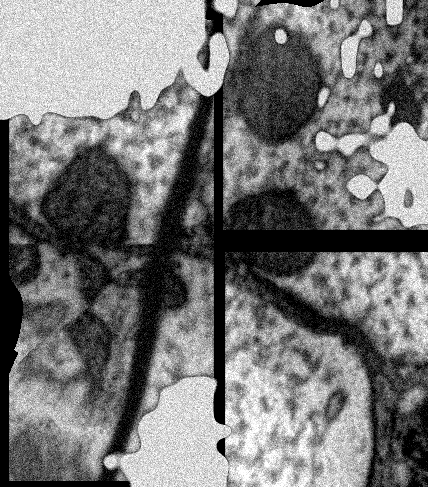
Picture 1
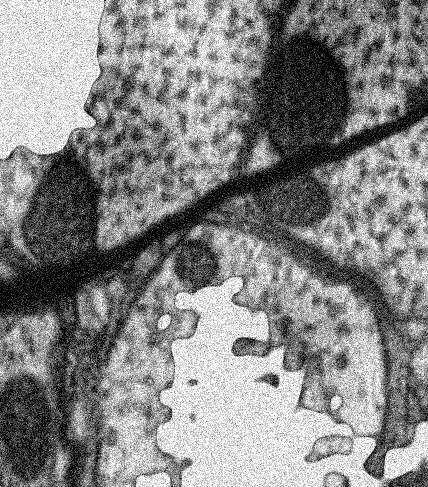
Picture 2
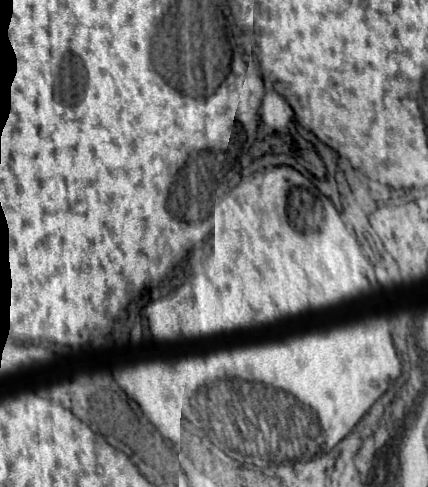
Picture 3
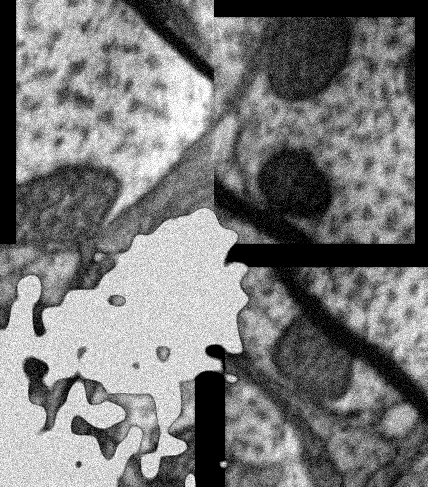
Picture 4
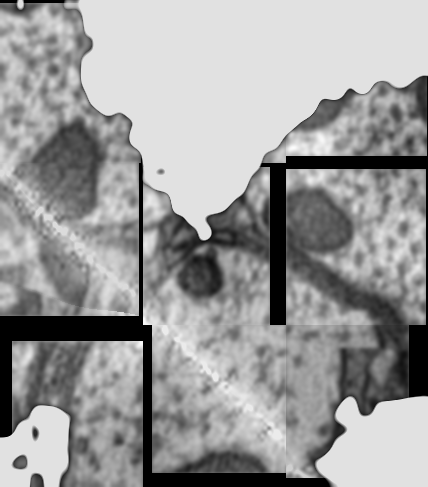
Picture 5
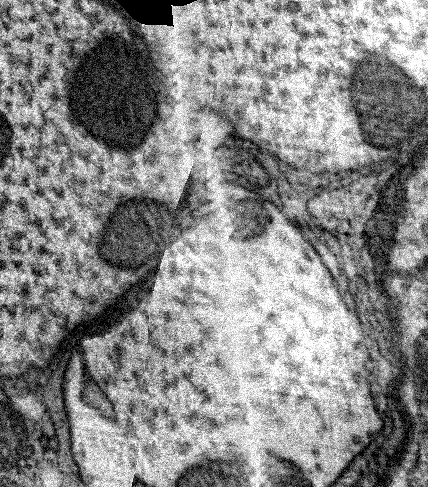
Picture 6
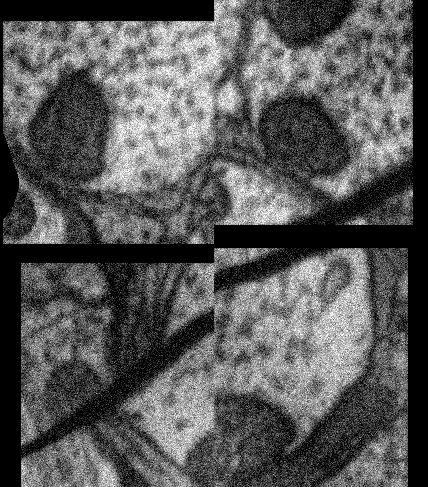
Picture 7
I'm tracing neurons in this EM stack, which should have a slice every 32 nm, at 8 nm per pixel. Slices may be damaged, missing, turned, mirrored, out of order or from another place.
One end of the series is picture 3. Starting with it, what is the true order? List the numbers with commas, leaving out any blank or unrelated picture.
3, 6, 7, 1, 2, 5, 4

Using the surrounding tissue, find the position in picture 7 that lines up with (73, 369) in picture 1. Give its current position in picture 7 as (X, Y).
(100, 292)

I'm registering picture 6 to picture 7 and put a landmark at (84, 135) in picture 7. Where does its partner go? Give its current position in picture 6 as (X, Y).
(373, 110)

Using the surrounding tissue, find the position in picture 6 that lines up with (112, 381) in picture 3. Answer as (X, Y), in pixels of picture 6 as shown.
(83, 486)

